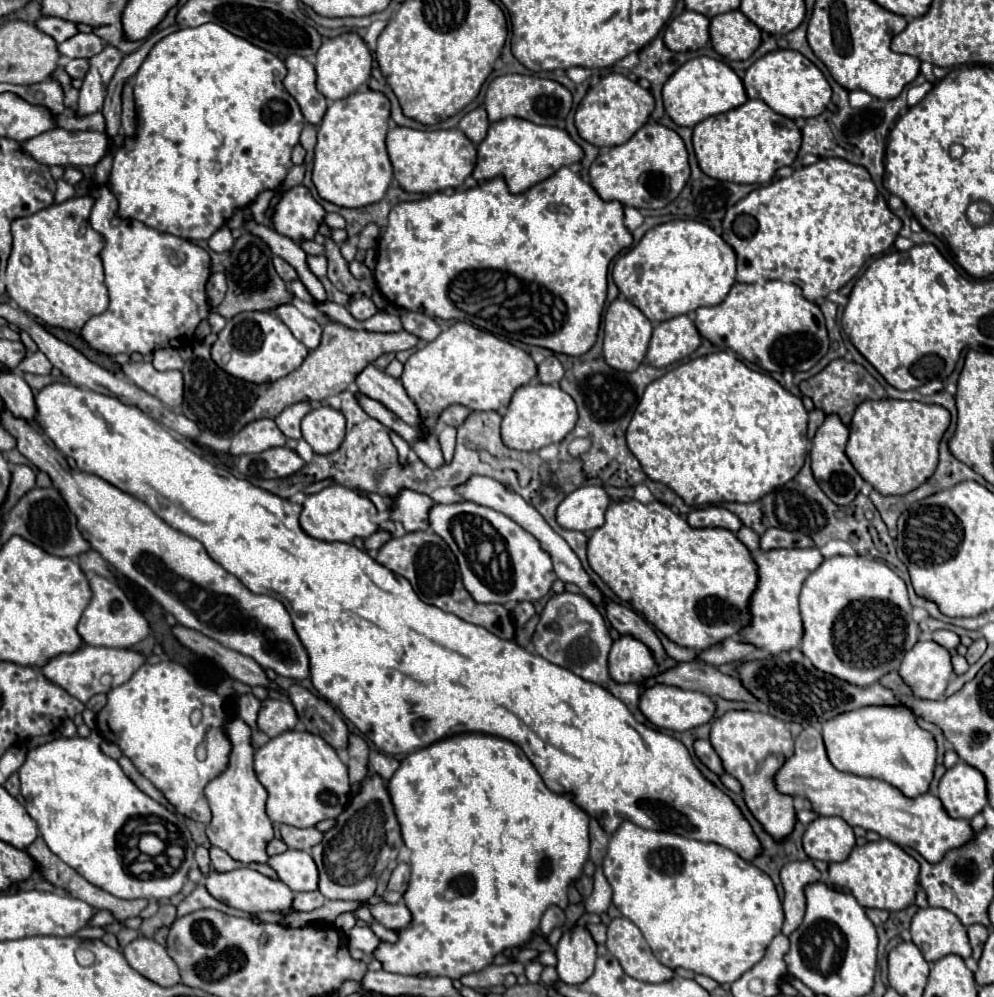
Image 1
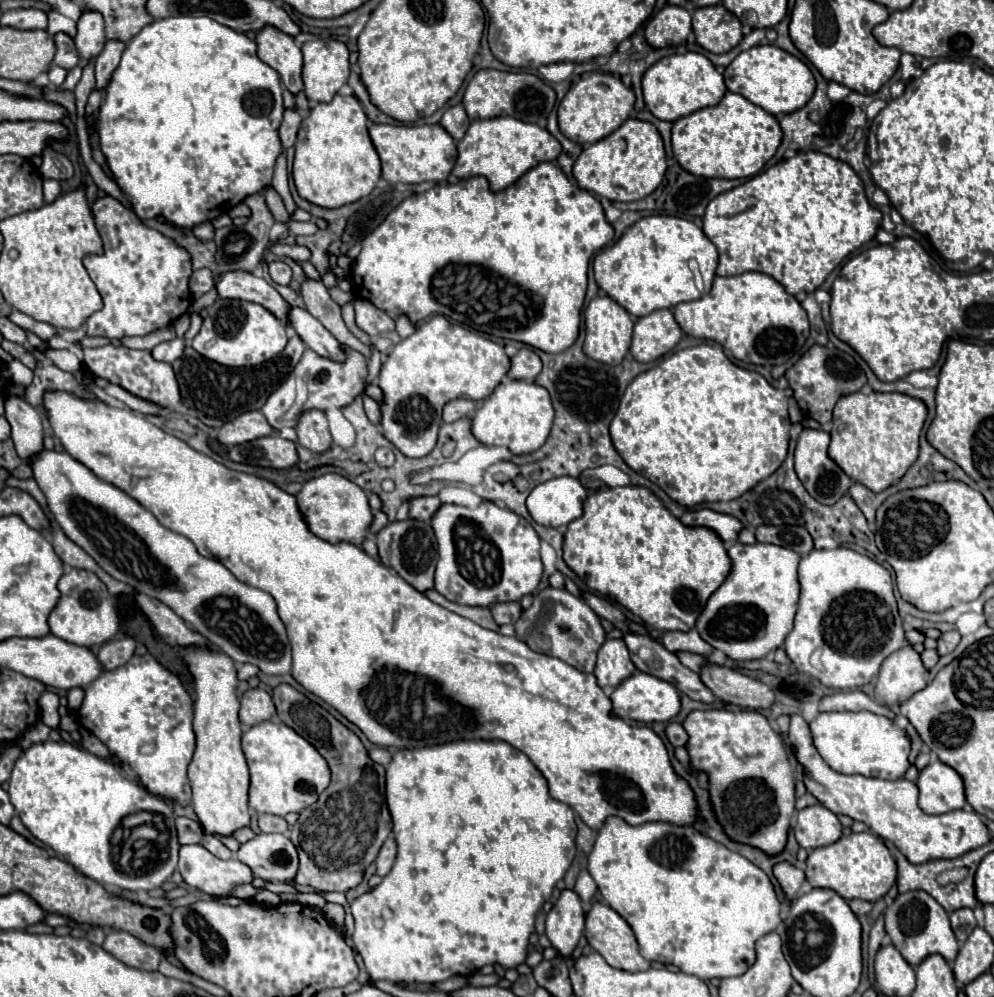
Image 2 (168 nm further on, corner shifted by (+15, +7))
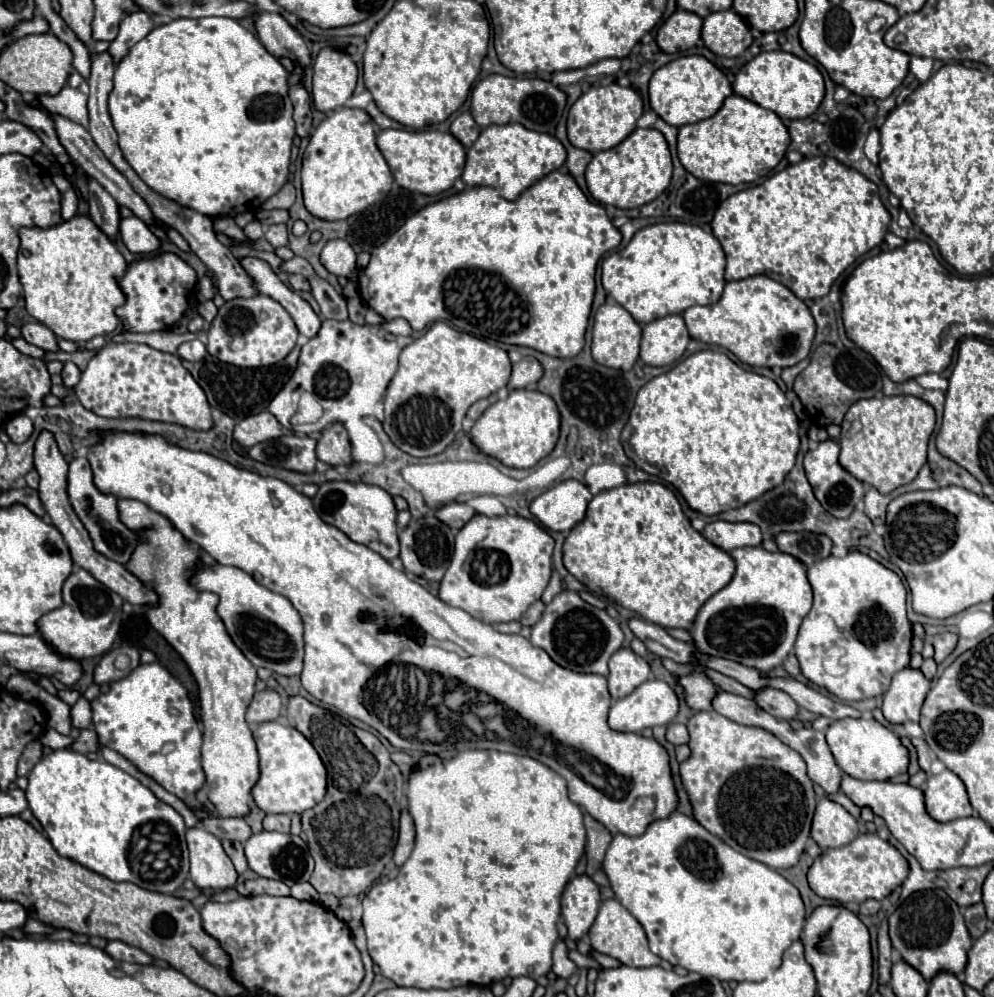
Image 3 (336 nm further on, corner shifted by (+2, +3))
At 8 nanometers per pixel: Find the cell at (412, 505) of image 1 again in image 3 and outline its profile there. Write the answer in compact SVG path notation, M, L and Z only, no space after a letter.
M449 502L435 512L437 520L447 524L451 530L459 530L465 522L471 520L473 514L475 514L473 508L469 508L467 504L459 504L459 502Z

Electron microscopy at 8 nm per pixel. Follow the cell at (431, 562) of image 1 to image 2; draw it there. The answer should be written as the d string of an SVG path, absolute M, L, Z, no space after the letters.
M414 518L404 520L404 522L390 522L388 526L384 526L378 532L376 538L378 538L378 550L380 550L382 564L396 570L404 580L408 580L408 584L412 584L420 592L434 586L438 544L436 544L436 536L434 536L430 522L422 522L422 520L414 520Z

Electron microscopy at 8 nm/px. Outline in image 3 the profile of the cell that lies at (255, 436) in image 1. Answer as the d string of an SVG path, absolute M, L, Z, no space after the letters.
M259 412L255 416L249 416L245 420L241 420L235 426L233 438L241 444L241 446L255 446L279 436L285 436L289 430L285 426L281 426L277 422L277 418L271 412Z

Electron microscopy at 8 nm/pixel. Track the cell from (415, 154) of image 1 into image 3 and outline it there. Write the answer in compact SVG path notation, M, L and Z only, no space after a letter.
M381 130L377 136L377 146L383 152L395 182L409 190L421 194L439 194L449 190L453 182L463 174L465 148L451 132L439 130Z

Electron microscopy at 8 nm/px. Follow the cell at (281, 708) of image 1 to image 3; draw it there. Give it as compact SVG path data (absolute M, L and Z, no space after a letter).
M275 690L257 692L249 704L247 722L249 724L261 724L261 722L277 720L281 714L281 708L283 708L281 696Z

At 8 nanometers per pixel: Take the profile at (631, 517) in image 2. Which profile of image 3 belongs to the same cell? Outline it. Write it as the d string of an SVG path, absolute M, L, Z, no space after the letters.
M657 482L627 484L593 496L585 520L569 532L563 544L563 564L591 592L597 588L623 608L633 610L641 618L663 628L685 630L693 626L699 608L723 586L727 586L735 574L733 558L693 530L675 494Z

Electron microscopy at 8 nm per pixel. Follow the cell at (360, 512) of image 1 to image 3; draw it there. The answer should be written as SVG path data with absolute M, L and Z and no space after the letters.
M333 480L319 486L319 492L313 496L313 504L317 514L323 518L323 522L345 532L349 540L369 546L385 560L393 560L399 556L399 540L397 540L397 526L395 526L397 510L391 496L383 488L363 484L363 482Z

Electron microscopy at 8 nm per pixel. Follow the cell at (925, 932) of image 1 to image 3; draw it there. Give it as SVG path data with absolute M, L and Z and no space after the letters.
M939 888L915 892L903 900L889 916L889 934L893 948L897 948L903 960L921 972L925 980L931 980L941 970L961 974L967 964L967 952L973 946L959 906Z

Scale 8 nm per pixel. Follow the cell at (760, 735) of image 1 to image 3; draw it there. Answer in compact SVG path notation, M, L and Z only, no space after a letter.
M715 710L697 712L689 722L691 758L681 764L695 820L733 850L775 870L799 862L815 810L813 782L799 752L763 728L737 724Z

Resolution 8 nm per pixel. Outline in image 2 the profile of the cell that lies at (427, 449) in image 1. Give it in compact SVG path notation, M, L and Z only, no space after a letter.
M432 316L414 334L398 342L382 364L378 386L384 396L380 402L384 436L404 456L426 456L436 446L436 430L442 424L444 404L454 398L488 398L508 368L510 358L500 344L479 332L450 324L444 316Z

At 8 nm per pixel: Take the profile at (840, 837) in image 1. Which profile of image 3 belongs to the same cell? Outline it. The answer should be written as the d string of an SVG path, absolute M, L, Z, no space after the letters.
M823 798L817 804L811 826L811 838L821 848L845 846L851 840L855 840L859 832L859 822L843 806L831 802L829 798Z

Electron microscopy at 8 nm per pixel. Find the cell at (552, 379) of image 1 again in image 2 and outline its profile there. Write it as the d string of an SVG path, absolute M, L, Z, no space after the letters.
M524 348L524 350L518 350L516 356L510 358L510 370L508 370L508 376L514 378L514 380L528 380L532 382L542 370L542 362L538 358L536 352Z

